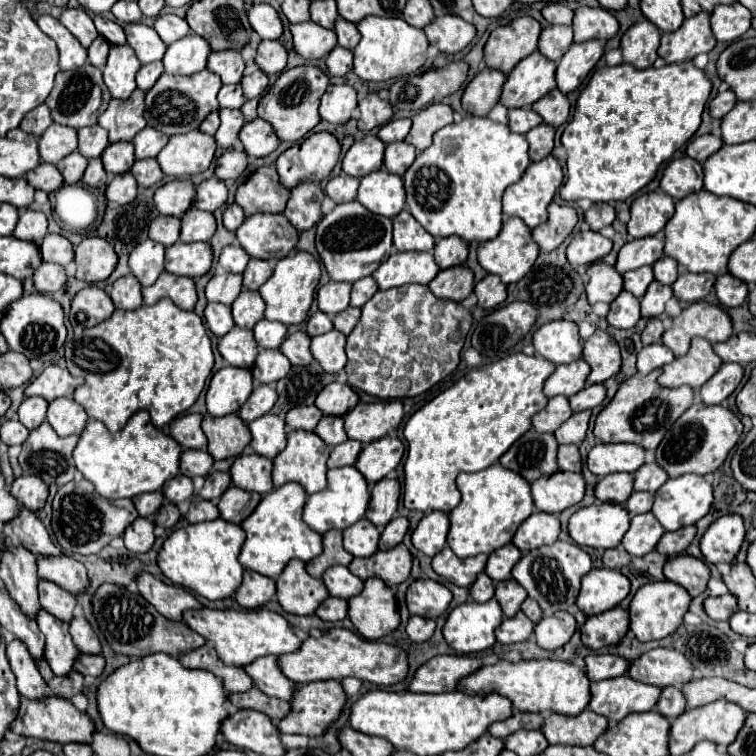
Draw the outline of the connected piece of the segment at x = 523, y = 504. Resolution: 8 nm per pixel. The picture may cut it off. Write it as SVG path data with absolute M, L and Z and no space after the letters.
M494 463L478 473L460 473L456 485L462 493L462 501L450 513L448 545L458 557L472 557L478 553L490 555L498 547L504 547L512 541L520 523L534 511L530 483L500 463Z

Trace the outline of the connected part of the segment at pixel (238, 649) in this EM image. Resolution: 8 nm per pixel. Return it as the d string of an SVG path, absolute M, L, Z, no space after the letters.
M190 609L182 615L184 623L202 635L206 641L214 643L214 649L218 651L218 657L226 665L244 667L252 663L256 657L262 655L282 655L282 653L294 653L300 647L300 639L290 631L290 623L268 609L254 609L254 611L234 611L234 609Z

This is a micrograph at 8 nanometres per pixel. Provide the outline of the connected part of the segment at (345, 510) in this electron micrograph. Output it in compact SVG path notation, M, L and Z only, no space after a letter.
M356 467L328 469L328 489L308 495L308 501L304 505L304 521L318 533L326 533L330 529L346 529L366 515L368 505L370 487Z

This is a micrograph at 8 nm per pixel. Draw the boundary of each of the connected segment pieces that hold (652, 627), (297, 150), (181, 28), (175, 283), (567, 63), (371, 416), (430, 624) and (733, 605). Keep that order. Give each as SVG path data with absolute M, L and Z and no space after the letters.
M654 581L654 583L642 585L636 591L636 595L630 603L630 609L628 609L632 633L640 641L654 641L654 639L672 635L682 625L682 619L684 619L684 613L688 611L690 601L692 601L690 593L672 581Z
M320 131L308 135L306 139L288 147L276 159L280 183L286 189L292 189L300 183L320 183L328 179L340 159L340 151L342 145L332 133Z
M160 15L160 17L156 17L154 29L166 45L170 45L170 43L174 43L174 41L178 41L178 39L182 39L190 33L188 23L178 15Z
M162 273L154 285L144 287L142 295L144 295L146 305L154 305L160 299L170 297L180 309L194 309L194 305L198 301L194 279L192 277L178 277L172 273Z
M596 39L584 41L584 43L572 43L556 69L558 89L564 95L578 89L586 81L590 71L596 67L602 53L604 53L604 47Z
M376 401L358 403L348 415L344 415L344 427L350 439L368 445L386 437L390 431L398 429L404 417L404 407L400 401Z
M412 615L410 621L408 621L408 627L406 627L406 633L414 643L424 643L432 637L434 629L436 629L436 623L432 619Z
M726 593L722 597L708 597L704 601L706 613L714 621L728 621L732 613L738 609L738 599L734 599L732 593Z

